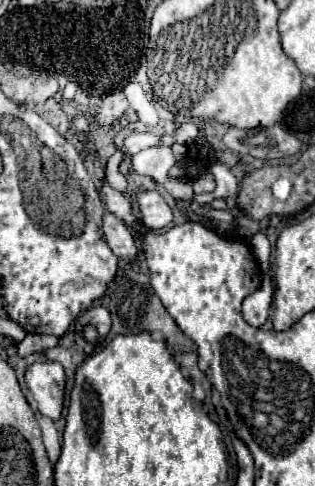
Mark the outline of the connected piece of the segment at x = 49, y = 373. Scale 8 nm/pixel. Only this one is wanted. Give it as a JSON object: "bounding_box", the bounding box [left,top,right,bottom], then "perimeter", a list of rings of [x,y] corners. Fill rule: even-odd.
{"bounding_box":[26,361,66,419],"perimeter":[[[56,361],[34,363],[26,369],[26,385],[38,405],[38,411],[50,419],[60,419],[64,409],[66,373]]]}

